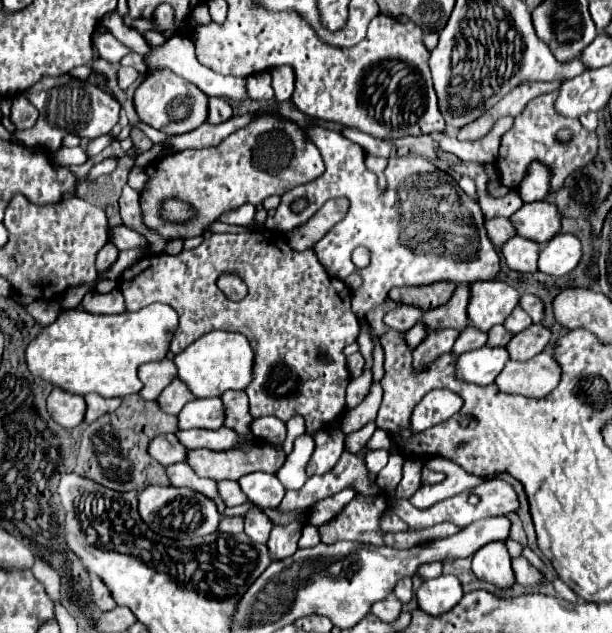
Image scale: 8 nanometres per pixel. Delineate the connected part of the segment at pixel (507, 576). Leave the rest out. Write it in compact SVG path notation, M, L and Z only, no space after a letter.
M495 541L481 547L473 555L473 573L499 589L511 589L515 585L515 571L505 543Z

